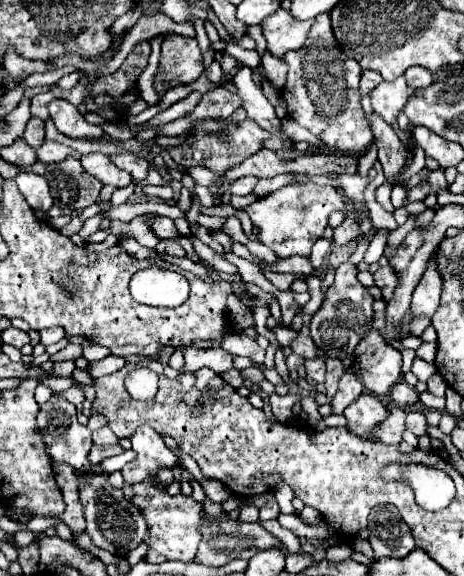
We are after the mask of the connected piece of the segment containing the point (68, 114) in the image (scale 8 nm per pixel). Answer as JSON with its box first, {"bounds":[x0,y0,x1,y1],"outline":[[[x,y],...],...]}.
{"bounds":[48,98,104,138],"outline":[[[54,98],[48,104],[48,110],[50,110],[50,118],[54,120],[56,128],[70,138],[92,138],[92,136],[104,134],[100,126],[86,122],[82,112],[74,104],[70,104],[68,100]]]}

